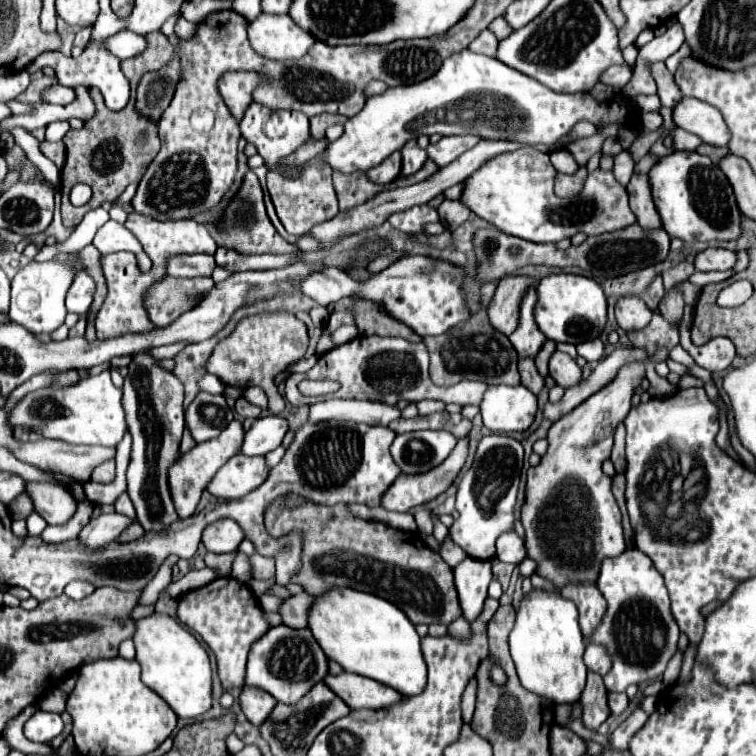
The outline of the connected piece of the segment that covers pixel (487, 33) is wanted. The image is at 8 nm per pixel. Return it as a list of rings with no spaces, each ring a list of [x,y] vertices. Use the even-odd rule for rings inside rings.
[[[483,30],[483,32],[469,44],[469,48],[471,48],[473,52],[481,52],[481,54],[487,54],[487,56],[495,56],[497,46],[499,46],[499,40],[495,38],[495,34],[493,34],[491,30]]]

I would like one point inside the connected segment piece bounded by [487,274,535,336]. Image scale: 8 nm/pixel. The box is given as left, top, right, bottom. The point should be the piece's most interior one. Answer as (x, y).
(503, 312)

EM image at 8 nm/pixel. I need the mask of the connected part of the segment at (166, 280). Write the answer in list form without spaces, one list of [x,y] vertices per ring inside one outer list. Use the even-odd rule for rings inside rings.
[[[163,276],[155,284],[147,288],[143,294],[143,306],[149,314],[149,320],[157,326],[171,324],[177,316],[187,312],[191,308],[191,302],[187,300],[189,294],[209,292],[213,286],[211,276],[197,276],[197,278],[175,278],[175,276]]]

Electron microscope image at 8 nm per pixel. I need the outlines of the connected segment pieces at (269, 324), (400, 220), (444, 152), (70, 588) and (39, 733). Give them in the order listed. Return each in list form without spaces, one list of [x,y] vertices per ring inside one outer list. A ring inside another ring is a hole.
[[[287,310],[245,316],[237,322],[235,330],[227,338],[219,340],[219,344],[213,348],[207,360],[207,370],[219,376],[227,386],[261,386],[269,398],[269,412],[279,414],[285,408],[285,400],[279,392],[275,392],[275,376],[285,370],[287,364],[301,360],[307,344],[307,326]]]
[[[419,204],[391,214],[391,226],[405,234],[425,234],[425,226],[439,222],[439,214],[429,204]]]
[[[467,134],[467,136],[443,136],[437,144],[429,144],[427,154],[429,158],[439,166],[447,166],[455,158],[459,158],[465,150],[473,148],[479,142],[479,136]]]
[[[75,580],[75,582],[71,582],[71,584],[65,586],[65,594],[69,598],[73,598],[73,600],[81,600],[81,598],[93,594],[93,592],[95,592],[95,586],[87,584],[85,580]]]
[[[37,710],[25,722],[25,736],[31,742],[51,742],[55,736],[59,736],[63,732],[63,728],[65,728],[65,724],[59,714]]]

